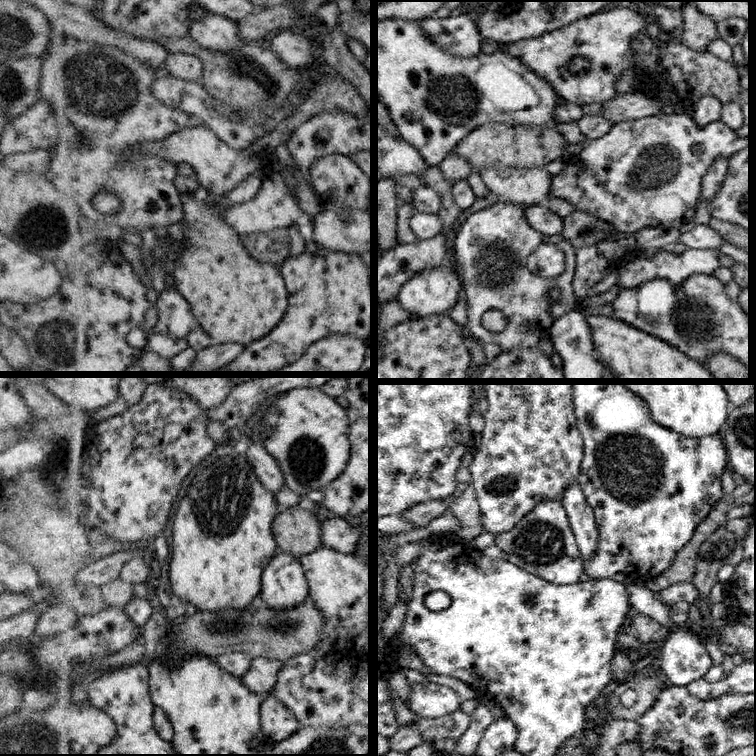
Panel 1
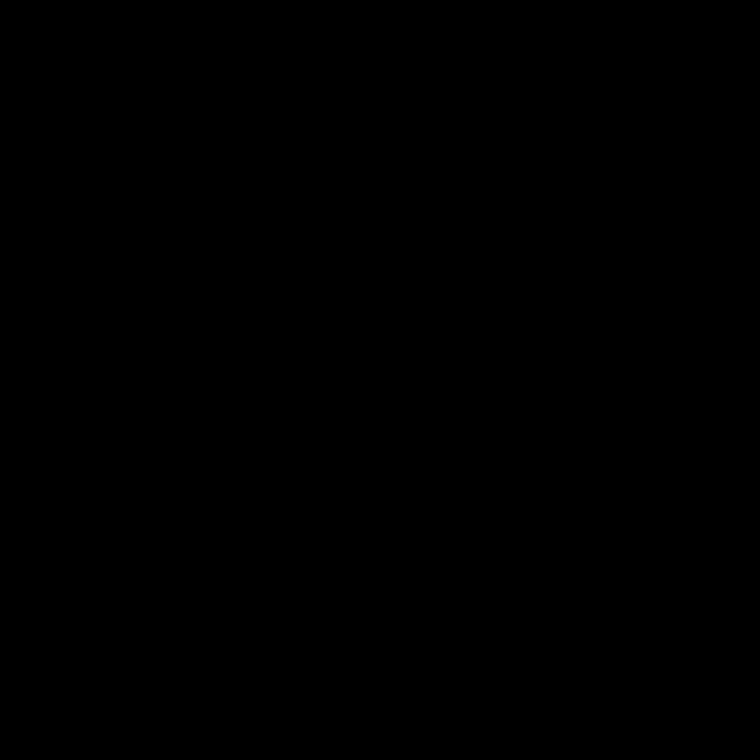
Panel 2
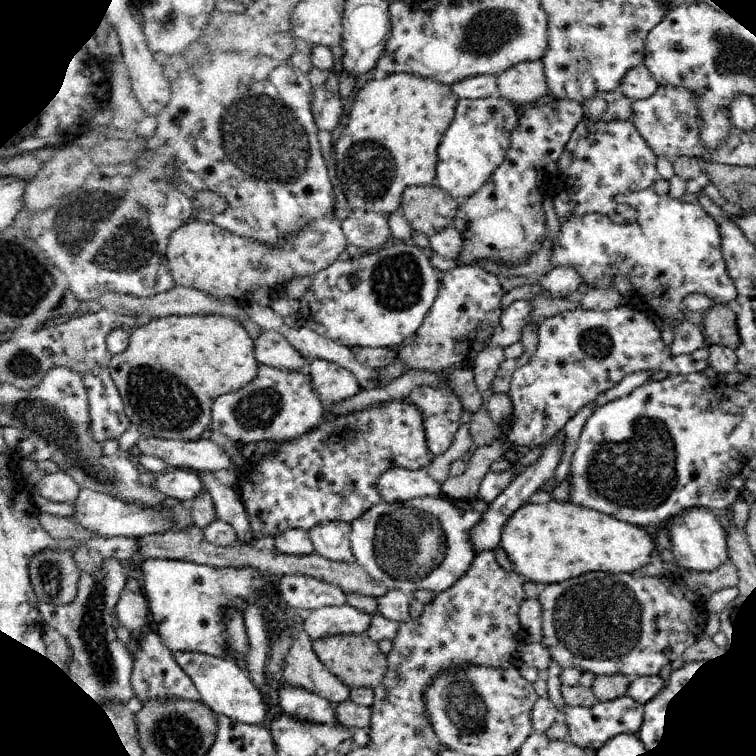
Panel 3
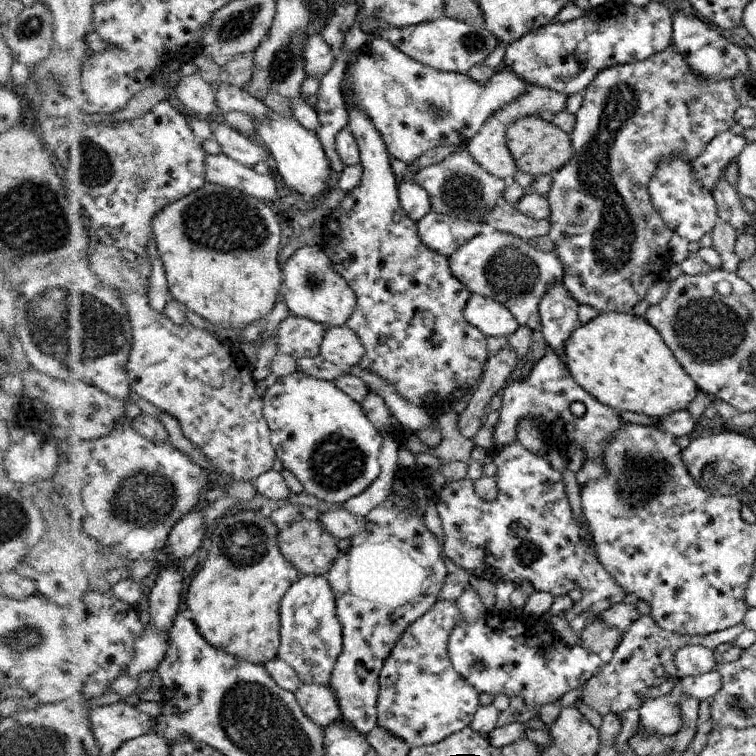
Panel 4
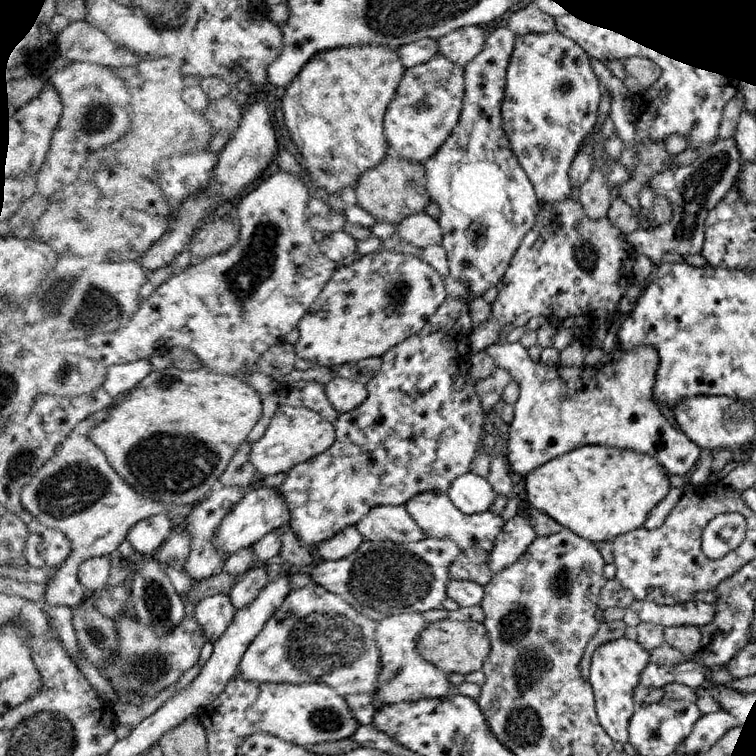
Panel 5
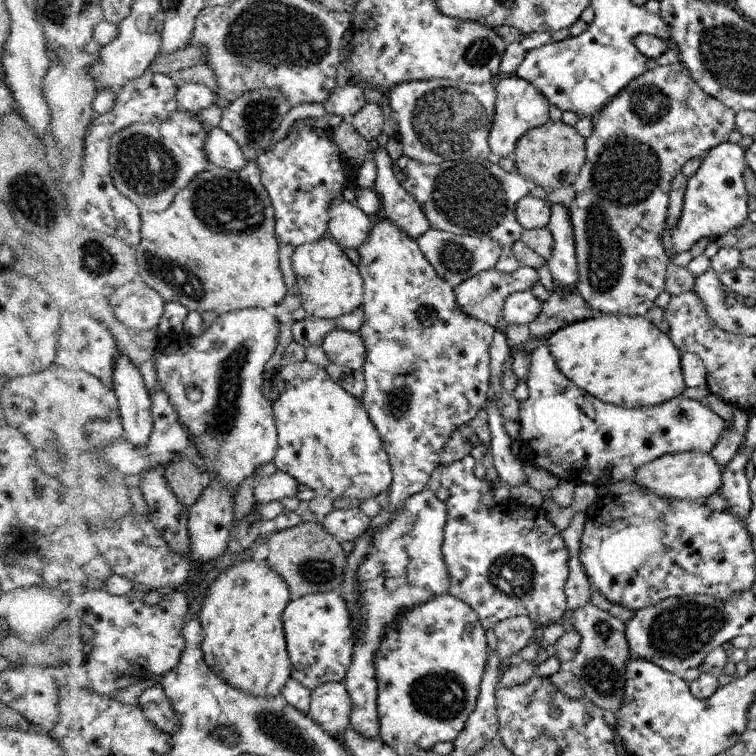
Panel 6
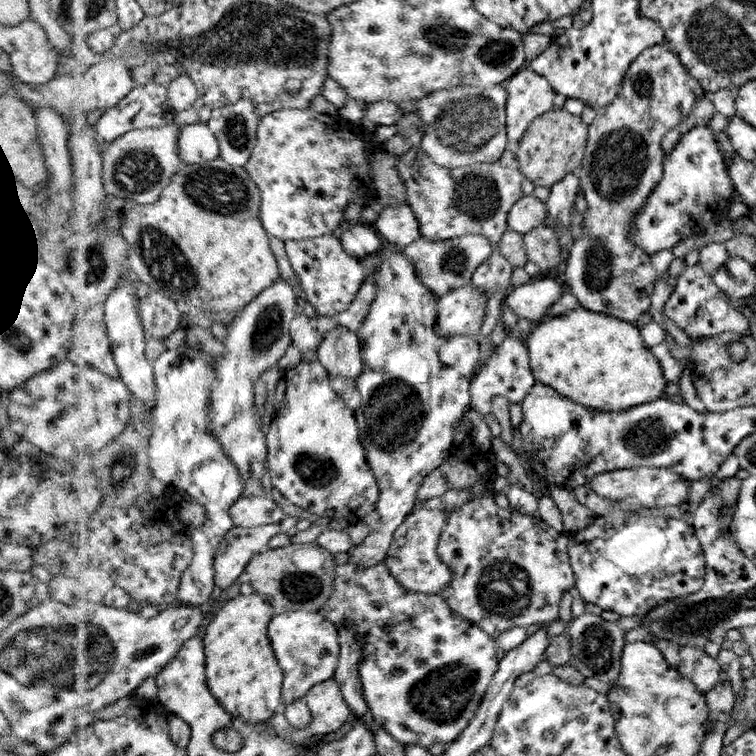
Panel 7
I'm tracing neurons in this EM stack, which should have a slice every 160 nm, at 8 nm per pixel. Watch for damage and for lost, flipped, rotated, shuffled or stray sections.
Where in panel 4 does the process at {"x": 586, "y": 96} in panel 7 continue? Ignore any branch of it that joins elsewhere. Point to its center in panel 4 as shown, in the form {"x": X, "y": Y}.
{"x": 566, "y": 56}

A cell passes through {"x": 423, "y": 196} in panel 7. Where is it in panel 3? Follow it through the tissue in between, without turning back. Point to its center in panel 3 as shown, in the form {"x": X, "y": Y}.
{"x": 302, "y": 592}

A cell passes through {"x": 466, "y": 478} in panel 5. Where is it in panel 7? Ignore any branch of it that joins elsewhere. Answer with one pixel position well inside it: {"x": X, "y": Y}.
{"x": 532, "y": 301}

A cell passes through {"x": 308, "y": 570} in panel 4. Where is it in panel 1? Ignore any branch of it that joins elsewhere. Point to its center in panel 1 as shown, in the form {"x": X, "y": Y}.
{"x": 297, "y": 531}

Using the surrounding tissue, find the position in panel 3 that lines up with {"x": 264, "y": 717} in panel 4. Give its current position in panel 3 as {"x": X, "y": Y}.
{"x": 500, "y": 42}

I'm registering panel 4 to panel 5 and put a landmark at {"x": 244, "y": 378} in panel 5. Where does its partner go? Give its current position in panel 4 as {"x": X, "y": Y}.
{"x": 250, "y": 323}

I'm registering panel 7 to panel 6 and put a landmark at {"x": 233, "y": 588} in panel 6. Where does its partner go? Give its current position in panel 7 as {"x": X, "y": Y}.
{"x": 229, "y": 600}

